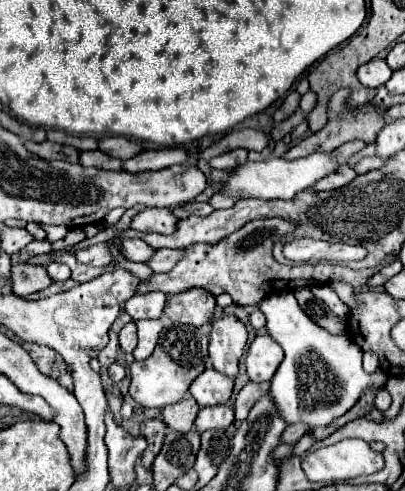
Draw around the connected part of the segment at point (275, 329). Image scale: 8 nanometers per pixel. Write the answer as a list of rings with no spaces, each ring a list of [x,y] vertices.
[[[280,291],[280,293],[268,295],[260,303],[260,311],[266,315],[268,333],[284,349],[284,361],[280,363],[276,375],[270,381],[268,395],[272,397],[274,405],[278,405],[278,411],[288,425],[306,423],[308,427],[326,427],[328,423],[344,415],[368,387],[382,387],[386,383],[388,377],[382,371],[368,375],[362,369],[362,349],[356,343],[352,343],[346,335],[336,337],[332,333],[326,333],[320,325],[316,325],[310,317],[306,317],[306,313],[300,309],[292,291]]]

